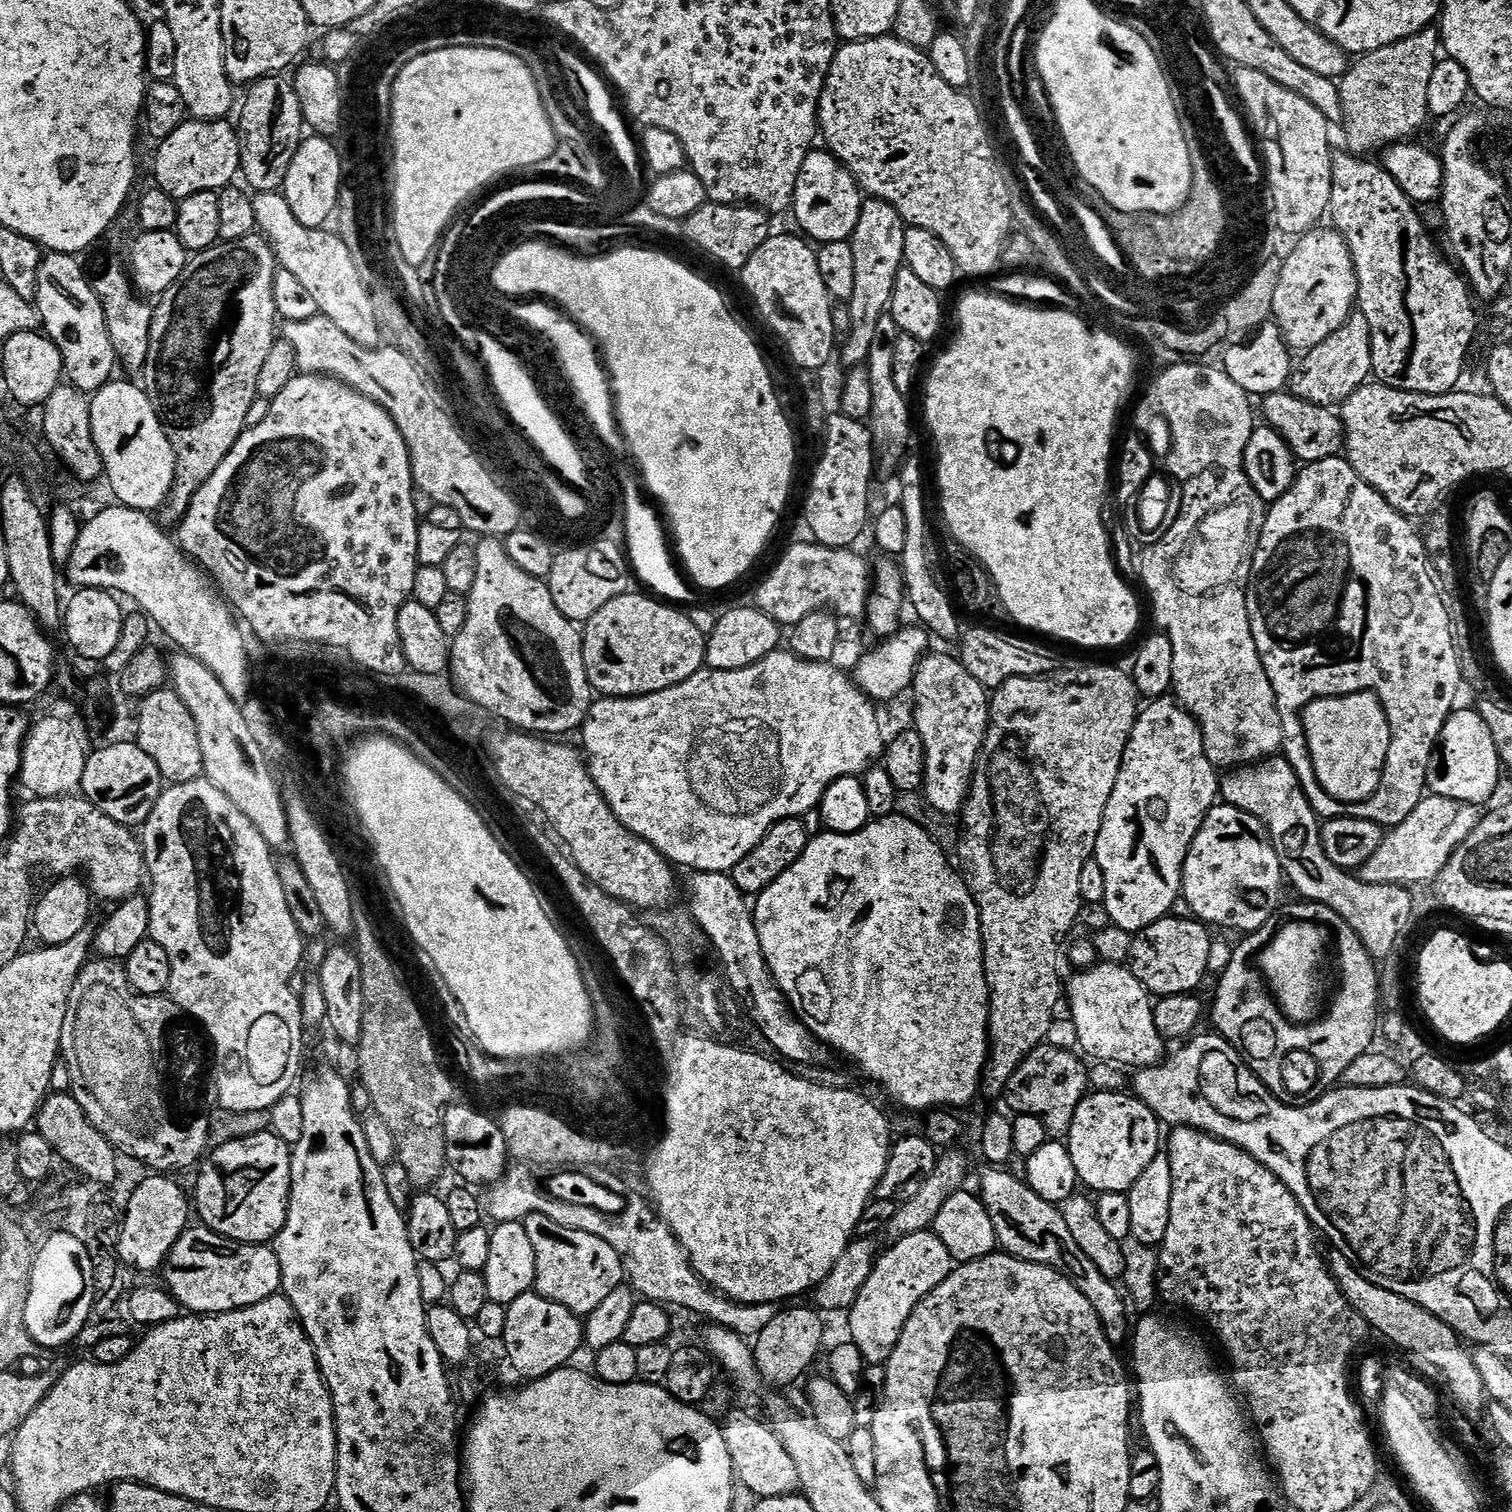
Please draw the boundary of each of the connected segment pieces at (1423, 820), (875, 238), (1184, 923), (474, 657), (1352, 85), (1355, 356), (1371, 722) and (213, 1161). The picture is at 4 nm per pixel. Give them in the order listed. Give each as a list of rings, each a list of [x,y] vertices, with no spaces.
[[[1425,795],[1414,814],[1385,835],[1378,850],[1358,870],[1362,883],[1409,885],[1434,881],[1463,840],[1475,830],[1482,812],[1475,804],[1441,796]]]
[[[868,198],[861,203],[858,226],[854,226],[850,237],[854,250],[854,294],[850,294],[846,301],[848,337],[845,340],[843,337],[842,347],[838,352],[838,360],[845,364],[845,369],[867,365],[878,322],[891,309],[898,270],[905,267],[905,227],[904,219],[900,217],[898,210],[894,210],[894,206],[890,206],[890,202]]]
[[[1167,916],[1135,933],[1127,967],[1147,991],[1155,997],[1190,994],[1202,982],[1210,964],[1212,944],[1206,927],[1194,918]]]
[[[484,538],[475,547],[477,577],[466,593],[468,621],[450,644],[451,675],[458,678],[460,692],[493,719],[510,722],[509,725],[517,731],[545,738],[567,737],[564,736],[567,732],[575,728],[577,731],[583,725],[594,699],[594,689],[586,674],[581,629],[567,620],[558,606],[554,606],[554,598],[543,579],[532,577],[511,561],[503,539]]]
[[[1431,27],[1390,46],[1382,46],[1382,50],[1363,53],[1349,63],[1347,72],[1338,80],[1340,115],[1344,136],[1348,139],[1347,151],[1353,154],[1379,153],[1415,137],[1412,135],[1430,120],[1426,90],[1441,52],[1439,31]]]
[[[1353,314],[1338,330],[1295,361],[1290,392],[1302,402],[1336,410],[1362,385],[1373,379],[1371,364],[1371,335],[1366,318]]]
[[[1356,692],[1354,695],[1337,696],[1334,699],[1318,699],[1308,704],[1301,716],[1311,761],[1314,762],[1315,776],[1322,788],[1333,800],[1343,804],[1368,800],[1381,781],[1390,748],[1389,720],[1380,700],[1372,692]]]
[[[268,1130],[214,1148],[198,1168],[200,1177],[196,1180],[194,1208],[200,1211],[199,1223],[219,1236],[243,1244],[275,1241],[288,1213],[292,1189],[292,1148]]]

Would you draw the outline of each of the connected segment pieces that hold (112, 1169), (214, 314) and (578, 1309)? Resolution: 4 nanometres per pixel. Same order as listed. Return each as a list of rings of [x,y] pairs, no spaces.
[[[51,1093],[41,1105],[34,1124],[40,1137],[50,1142],[50,1146],[54,1146],[57,1157],[63,1163],[65,1160],[74,1171],[81,1172],[85,1181],[96,1186],[115,1182],[116,1171],[120,1168],[119,1162],[116,1161],[118,1151],[91,1125],[90,1118],[71,1093]]]
[[[258,232],[249,234],[241,240],[230,241],[228,243],[217,242],[205,252],[195,253],[189,259],[188,265],[182,270],[178,282],[165,290],[164,295],[155,301],[154,311],[152,314],[152,325],[150,326],[150,350],[148,357],[142,369],[142,387],[148,393],[150,402],[158,414],[158,418],[164,424],[164,433],[166,438],[170,438],[170,446],[176,455],[176,485],[170,490],[168,500],[164,507],[159,509],[158,520],[161,525],[172,526],[179,525],[185,514],[190,510],[190,502],[206,482],[210,482],[210,474],[222,466],[226,454],[238,442],[238,438],[244,432],[246,425],[249,423],[248,415],[252,412],[252,403],[258,400],[256,387],[258,386],[258,374],[261,373],[262,364],[268,357],[270,348],[274,346],[278,339],[278,315],[275,308],[275,276],[278,269],[276,255],[270,246],[270,242],[261,236]]]
[[[532,1213],[522,1223],[534,1245],[535,1291],[547,1300],[558,1302],[576,1316],[586,1318],[598,1310],[598,1305],[613,1290],[625,1283],[624,1263],[610,1242],[594,1238],[594,1234],[586,1234],[582,1230],[558,1226],[558,1222],[554,1222],[554,1218],[546,1218],[546,1214]]]

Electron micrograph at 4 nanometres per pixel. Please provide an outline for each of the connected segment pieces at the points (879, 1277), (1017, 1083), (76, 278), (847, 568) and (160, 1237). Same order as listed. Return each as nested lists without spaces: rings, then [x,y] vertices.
[[[932,1230],[911,1234],[895,1241],[890,1248],[889,1252],[884,1250],[877,1256],[873,1272],[846,1316],[851,1343],[862,1350],[869,1365],[887,1362],[918,1302],[929,1296],[954,1267],[950,1250],[942,1246]]]
[[[1045,1042],[1025,1056],[1022,1066],[1007,1084],[1004,1102],[1015,1115],[1038,1118],[1052,1138],[1065,1137],[1077,1107],[1088,1094],[1088,1072],[1083,1062],[1068,1050]]]
[[[62,252],[47,253],[43,257],[37,274],[34,305],[45,335],[62,354],[65,379],[80,391],[95,394],[102,386],[111,383],[118,361],[101,300],[77,260],[75,255]]]
[[[807,542],[808,544],[792,544],[784,553],[780,556],[780,561],[773,566],[768,572],[768,577],[761,582],[756,588],[756,600],[754,600],[755,607],[761,608],[763,612],[766,613],[770,618],[774,618],[776,623],[781,626],[795,626],[796,624],[802,622],[807,615],[814,614],[815,612],[830,612],[835,614],[837,617],[843,618],[845,620],[856,620],[865,615],[868,610],[868,596],[872,593],[872,578],[874,575],[874,568],[871,563],[867,564],[858,553],[852,552],[851,547],[845,546],[842,548],[830,548],[826,544],[818,544],[815,542]]]
[[[148,1174],[148,1177],[137,1186],[128,1200],[128,1209],[123,1209],[120,1226],[120,1240],[115,1251],[118,1260],[125,1268],[133,1268],[136,1272],[159,1273],[165,1260],[178,1238],[188,1231],[188,1208],[190,1212],[190,1196],[175,1184],[168,1174]]]

